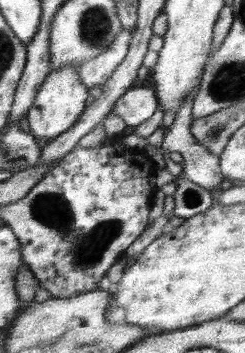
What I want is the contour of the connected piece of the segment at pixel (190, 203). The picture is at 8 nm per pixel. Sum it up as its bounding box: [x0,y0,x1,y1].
[173,176,216,219]

